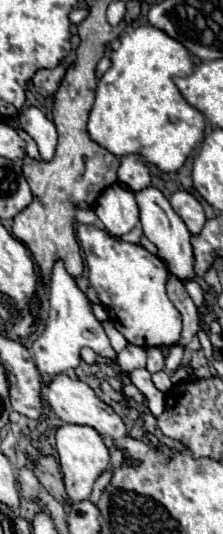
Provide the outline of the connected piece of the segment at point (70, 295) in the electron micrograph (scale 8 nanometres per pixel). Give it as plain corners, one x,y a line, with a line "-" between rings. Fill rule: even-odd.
55,260
53,270
51,270
51,284
49,284
47,324
31,348
37,368
45,374
45,378
43,378
45,384
49,384
51,378
61,374
61,372
75,370
79,366
79,350
83,346
92,348
96,354
107,358
113,364
117,364
117,352
111,348
109,338
107,338
101,322
95,318
89,298
79,290
75,278
65,270
63,260

